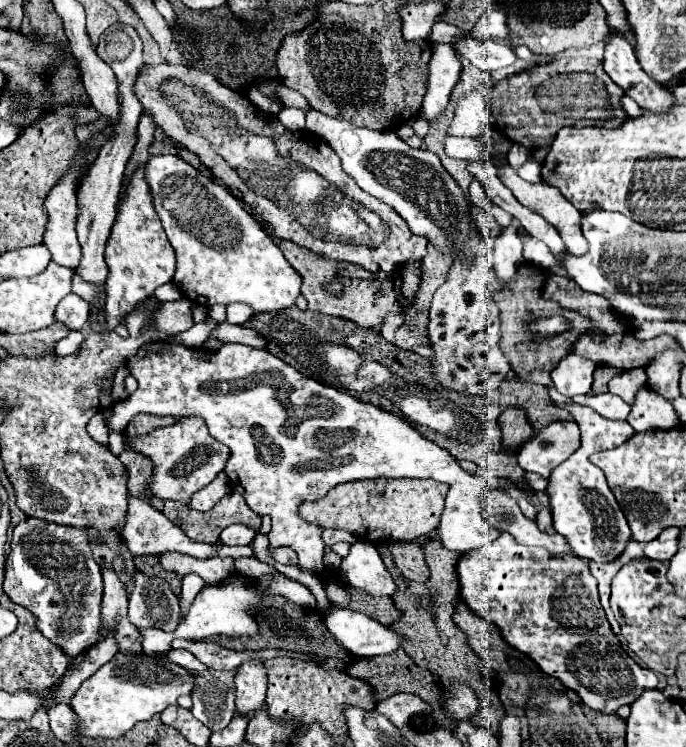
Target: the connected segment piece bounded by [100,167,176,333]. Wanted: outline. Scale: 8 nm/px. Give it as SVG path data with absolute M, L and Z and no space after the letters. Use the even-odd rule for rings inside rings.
M138 167L130 185L126 199L118 207L118 217L112 227L106 245L106 265L108 265L108 285L106 285L106 305L104 321L100 333L112 333L116 325L124 323L126 315L146 297L152 297L154 289L172 281L176 269L174 249L156 217L152 197L148 193L148 183L144 181L144 169Z

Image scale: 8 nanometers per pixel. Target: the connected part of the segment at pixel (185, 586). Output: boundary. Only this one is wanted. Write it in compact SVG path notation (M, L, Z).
M191 573L182 580L180 604L180 619L183 620L189 612L196 595L203 589L205 582L201 577Z

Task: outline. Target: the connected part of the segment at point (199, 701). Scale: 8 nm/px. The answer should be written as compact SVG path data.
M196 677L196 687L192 691L192 715L210 727L212 731L220 731L228 727L234 717L234 689L224 683L208 681L204 677Z

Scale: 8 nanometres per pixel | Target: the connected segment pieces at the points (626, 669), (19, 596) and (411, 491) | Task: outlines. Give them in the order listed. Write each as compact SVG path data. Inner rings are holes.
M502 531L494 543L482 545L464 553L458 561L458 583L460 583L460 597L462 601L480 617L488 619L490 623L498 625L504 641L508 641L514 649L528 655L536 665L550 677L562 681L564 687L576 691L580 699L594 711L600 713L616 713L622 705L632 705L636 697L640 697L648 689L656 689L658 677L654 671L640 667L632 661L626 651L622 651L618 637L612 633L610 623L604 617L604 611L598 605L598 589L596 579L590 575L588 565L572 555L552 557L546 549L540 547L526 547L512 539L510 533ZM586 603L594 603L590 609ZM570 625L594 625L592 629L582 627L574 629ZM600 681L622 681L620 687L604 687Z
M28 517L14 527L8 563L12 571L6 571L4 593L36 615L36 625L44 637L60 645L70 657L86 651L98 639L102 569L94 561L86 529Z
M370 479L338 485L320 501L302 501L298 515L318 527L344 529L372 545L386 541L412 541L436 529L444 511L448 485L434 479Z

